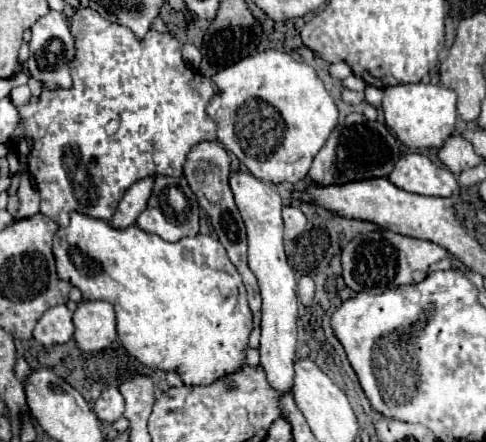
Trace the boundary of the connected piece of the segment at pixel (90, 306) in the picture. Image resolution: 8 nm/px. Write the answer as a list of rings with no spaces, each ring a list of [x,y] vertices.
[[[103,300],[79,302],[75,314],[75,340],[83,352],[97,352],[109,348],[117,338],[115,310]]]

